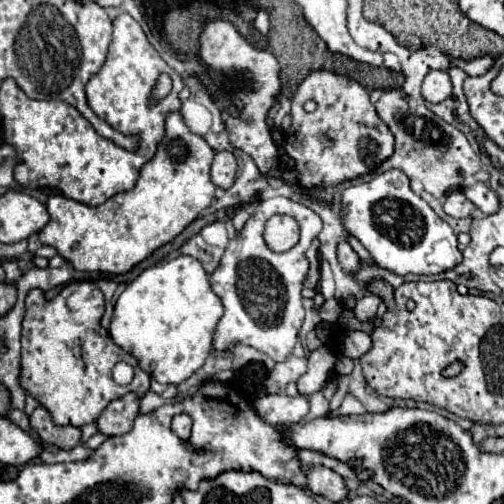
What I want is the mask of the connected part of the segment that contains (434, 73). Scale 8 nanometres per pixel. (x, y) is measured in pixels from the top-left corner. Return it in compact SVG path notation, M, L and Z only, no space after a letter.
M431 70L423 80L423 98L429 102L443 102L451 96L451 78L445 70Z

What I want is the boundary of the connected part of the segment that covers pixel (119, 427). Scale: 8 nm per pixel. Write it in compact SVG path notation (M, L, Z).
M125 394L119 400L113 400L97 420L97 428L105 436L127 434L133 426L135 416L139 414L139 398L135 394Z

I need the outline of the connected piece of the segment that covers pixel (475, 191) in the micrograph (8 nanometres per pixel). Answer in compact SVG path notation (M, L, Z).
M471 184L463 188L463 194L483 212L483 214L495 214L499 210L499 198L487 184Z

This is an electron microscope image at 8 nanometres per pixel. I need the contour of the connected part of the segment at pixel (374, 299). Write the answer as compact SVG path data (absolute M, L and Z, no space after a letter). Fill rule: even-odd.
M377 295L365 296L365 298L357 301L355 305L355 316L362 322L372 320L375 318L380 303L381 298Z

